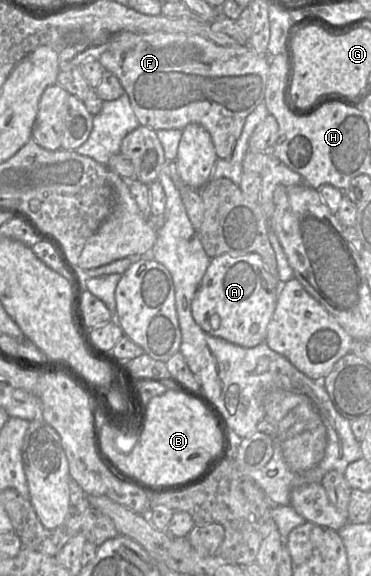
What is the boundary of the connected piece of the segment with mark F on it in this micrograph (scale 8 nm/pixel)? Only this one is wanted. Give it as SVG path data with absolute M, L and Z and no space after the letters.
M122 31L111 37L107 50L98 57L98 61L105 71L119 79L140 126L180 131L190 124L204 128L211 136L218 157L211 178L228 178L240 184L250 137L257 126L270 116L264 104L268 82L267 58L260 57L249 46L219 46L193 35Z

